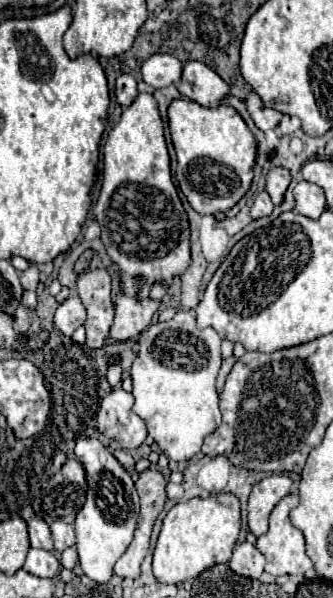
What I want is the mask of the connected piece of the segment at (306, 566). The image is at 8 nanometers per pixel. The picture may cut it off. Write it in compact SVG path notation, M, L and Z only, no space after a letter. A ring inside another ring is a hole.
M295 493L283 497L275 509L271 511L271 517L269 517L269 531L265 535L261 535L257 539L257 549L265 555L267 559L267 565L265 565L265 571L271 573L271 575L299 575L299 573L305 573L313 567L311 559L307 557L305 553L305 539L303 539L303 533L299 529L295 529L289 521L289 513L291 509L295 509L299 505L299 497Z

